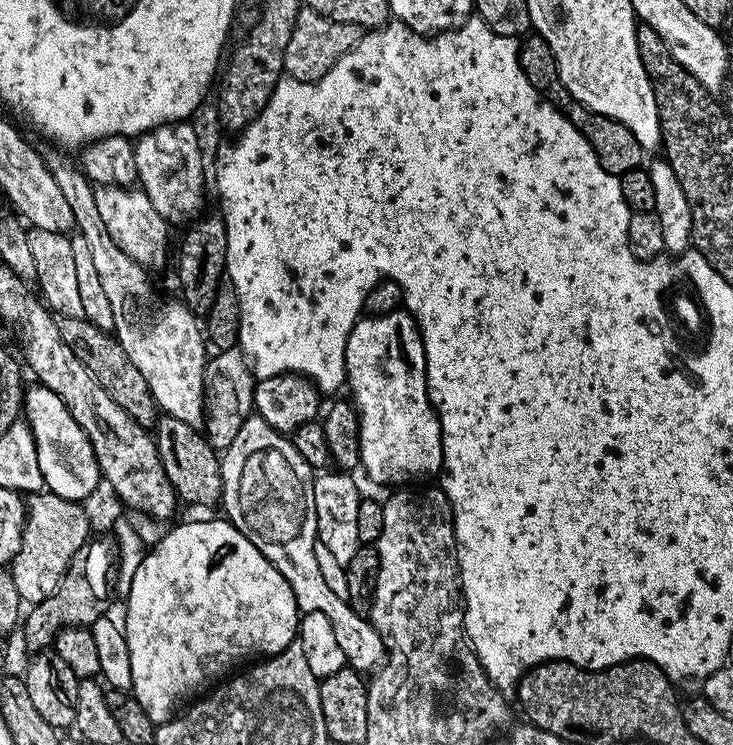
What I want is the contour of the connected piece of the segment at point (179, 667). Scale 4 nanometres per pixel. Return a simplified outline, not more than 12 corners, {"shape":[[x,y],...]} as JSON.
{"shape":[[227,519],[145,551],[122,629],[157,726],[298,636]]}

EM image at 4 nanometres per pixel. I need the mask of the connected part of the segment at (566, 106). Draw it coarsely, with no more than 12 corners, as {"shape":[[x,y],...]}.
{"shape":[[544,39],[520,44],[520,65],[601,166],[623,174],[646,152],[622,122],[589,112],[564,89]]}

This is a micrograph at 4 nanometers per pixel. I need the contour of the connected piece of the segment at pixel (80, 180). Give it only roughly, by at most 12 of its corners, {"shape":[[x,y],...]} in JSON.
{"shape":[[56,146],[62,186],[114,310],[114,335],[165,416],[206,420],[210,348],[179,299],[110,238],[89,177]]}

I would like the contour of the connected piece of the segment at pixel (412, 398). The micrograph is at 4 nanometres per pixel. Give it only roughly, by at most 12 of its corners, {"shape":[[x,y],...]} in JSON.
{"shape":[[397,310],[352,324],[342,367],[376,484],[441,475],[424,339]]}

